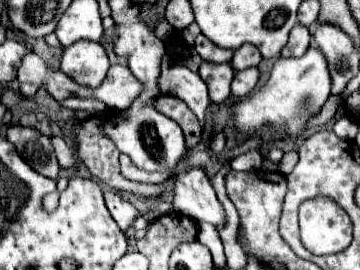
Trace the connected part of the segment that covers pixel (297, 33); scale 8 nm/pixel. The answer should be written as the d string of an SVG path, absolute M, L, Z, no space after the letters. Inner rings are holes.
M296 24L290 32L290 40L288 44L282 48L282 56L302 56L310 46L310 32L308 28Z

